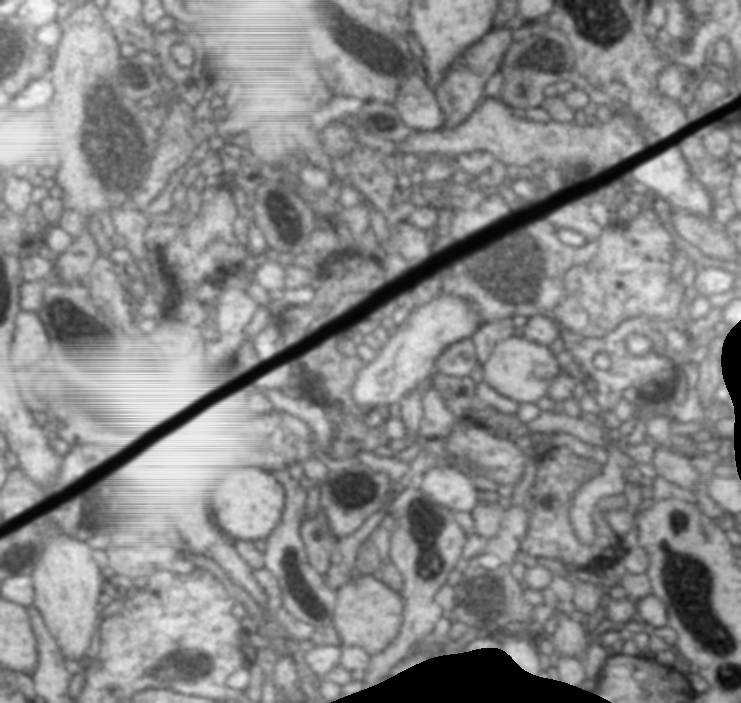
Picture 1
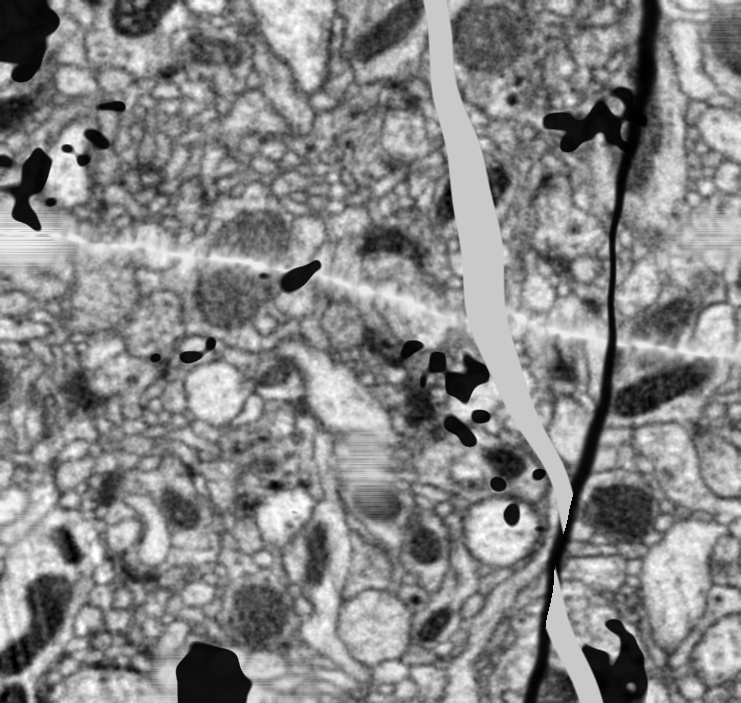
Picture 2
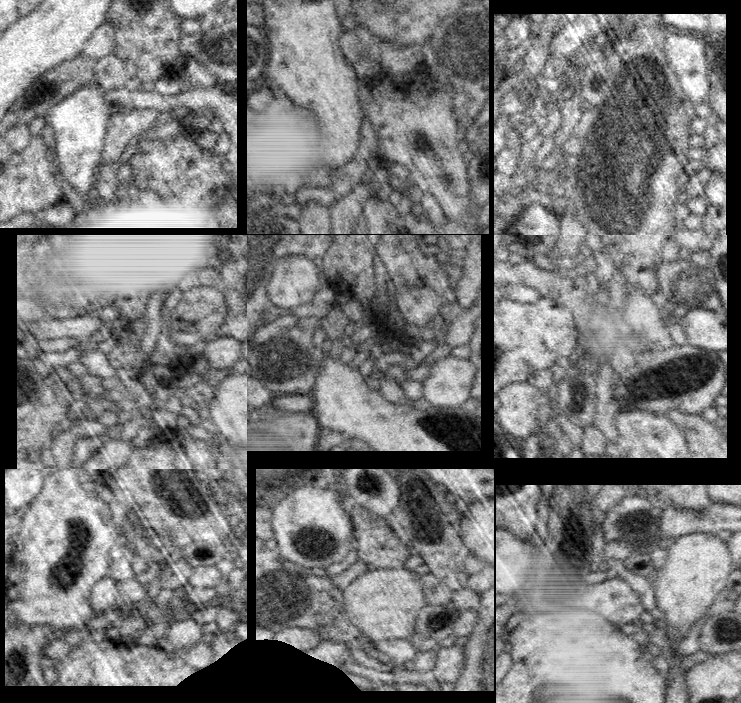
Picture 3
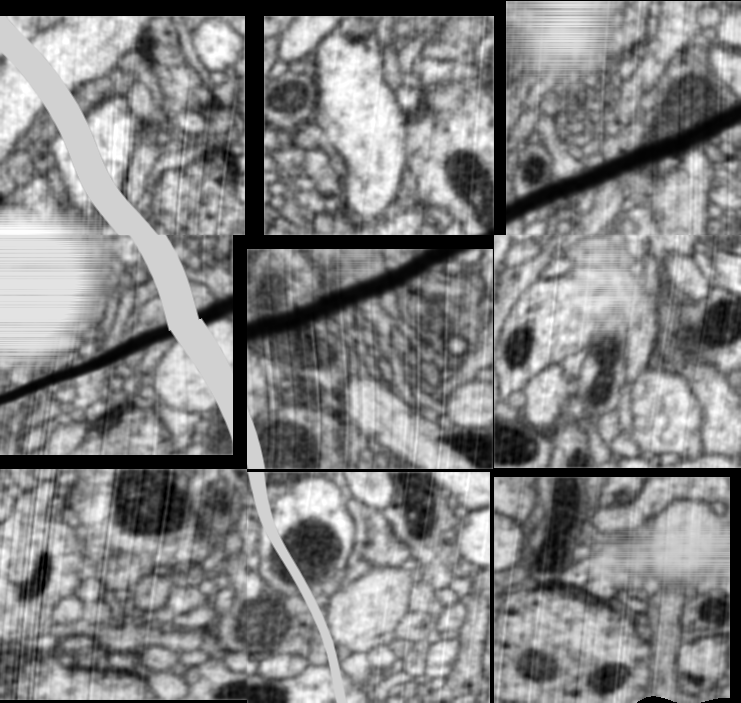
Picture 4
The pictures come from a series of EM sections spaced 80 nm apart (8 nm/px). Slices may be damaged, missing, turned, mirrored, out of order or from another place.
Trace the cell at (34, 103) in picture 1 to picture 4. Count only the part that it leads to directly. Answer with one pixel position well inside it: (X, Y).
(737, 70)

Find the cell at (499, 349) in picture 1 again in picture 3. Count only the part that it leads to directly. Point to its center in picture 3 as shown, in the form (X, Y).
(243, 413)

